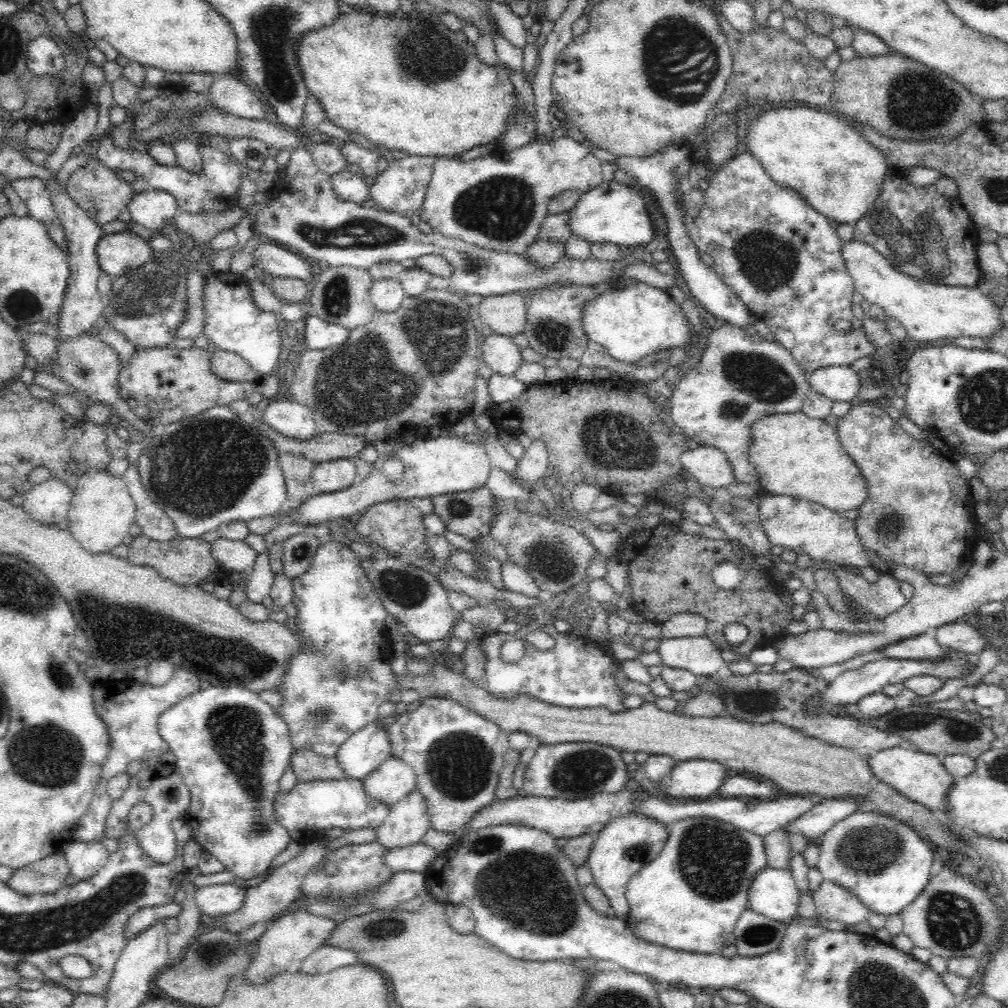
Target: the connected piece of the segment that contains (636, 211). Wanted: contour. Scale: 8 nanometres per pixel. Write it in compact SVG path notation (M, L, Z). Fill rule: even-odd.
M612 179L587 190L568 212L568 229L571 236L576 235L588 244L606 242L628 248L651 242L654 236L654 222L646 208L646 198L629 185L618 183Z

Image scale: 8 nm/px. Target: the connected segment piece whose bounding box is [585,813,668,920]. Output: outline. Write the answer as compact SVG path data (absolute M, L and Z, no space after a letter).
M626 813L609 820L607 825L596 834L585 864L592 872L593 883L602 890L602 894L608 899L613 916L627 919L629 902L625 894L628 881L640 868L646 866L648 862L652 862L660 854L666 838L668 838L667 829L662 823L658 823L646 815Z

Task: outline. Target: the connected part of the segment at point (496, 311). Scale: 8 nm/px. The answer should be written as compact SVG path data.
M521 292L483 297L478 310L481 321L496 334L512 337L523 333L527 300L527 294Z

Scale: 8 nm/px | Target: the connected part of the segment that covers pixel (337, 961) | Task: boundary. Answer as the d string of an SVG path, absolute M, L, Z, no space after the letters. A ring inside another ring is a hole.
M320 946L299 964L297 970L307 976L316 976L316 974L326 974L335 968L356 964L356 961L356 954L352 950Z

